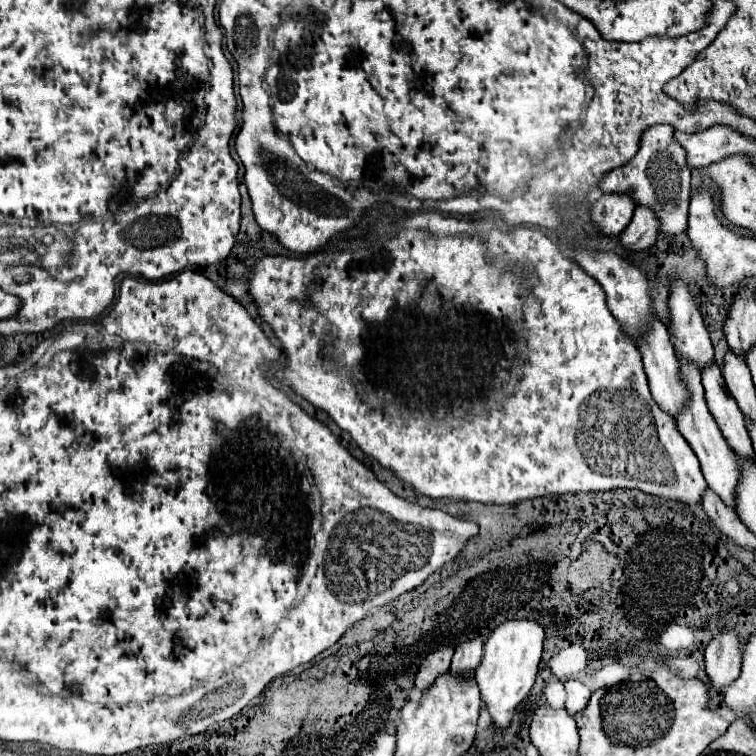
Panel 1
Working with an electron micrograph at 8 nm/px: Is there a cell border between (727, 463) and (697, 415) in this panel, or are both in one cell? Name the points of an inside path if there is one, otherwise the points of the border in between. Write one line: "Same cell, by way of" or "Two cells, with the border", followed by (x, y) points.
Same cell, by way of (705, 440)

